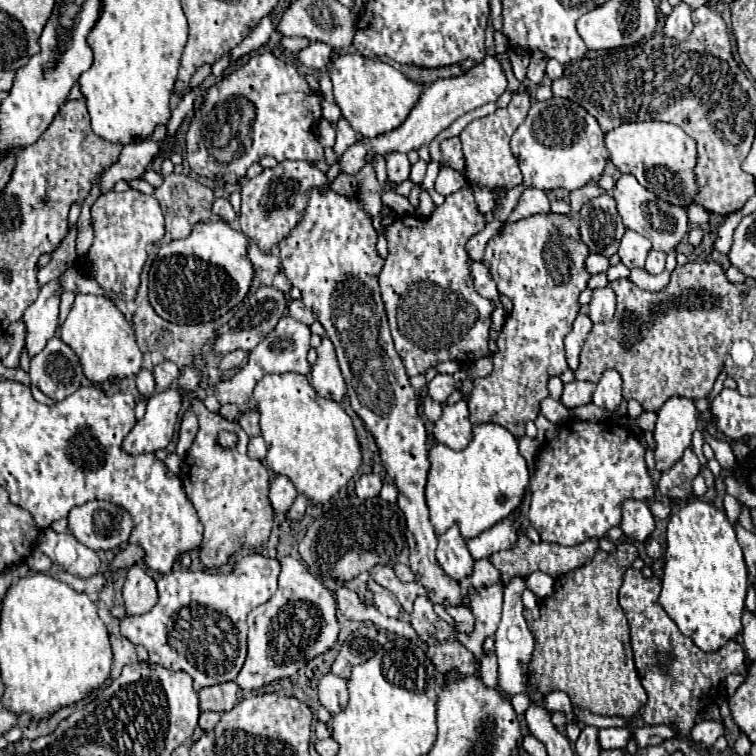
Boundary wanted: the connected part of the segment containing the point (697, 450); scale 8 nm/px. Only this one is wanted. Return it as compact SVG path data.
M698 428L693 434L691 447L696 456L698 457L700 465L707 466L708 460L703 454L702 450L703 444L704 444L703 432L701 429Z

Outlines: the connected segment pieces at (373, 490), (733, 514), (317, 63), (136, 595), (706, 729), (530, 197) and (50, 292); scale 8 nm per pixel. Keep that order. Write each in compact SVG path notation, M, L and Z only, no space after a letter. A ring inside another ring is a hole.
M364 474L356 482L356 494L360 498L376 498L382 488L382 478L376 474Z
M726 494L724 497L724 511L729 521L734 524L738 522L741 514L741 503L733 496Z
M312 42L308 48L304 48L300 54L298 54L298 60L308 66L308 68L316 68L316 70L322 70L330 64L332 60L332 54L334 50L324 44L324 42Z
M134 564L128 568L128 576L126 576L126 584L122 592L124 592L126 616L146 614L150 612L150 608L154 608L158 600L154 580L140 564Z
M704 720L700 724L696 724L690 732L690 740L702 748L702 750L710 750L714 746L714 742L724 734L722 722L712 722L712 720Z
M524 188L522 196L518 200L518 206L512 210L512 214L508 216L510 222L534 216L534 214L542 214L550 210L550 198L544 190L538 188Z
M54 280L42 286L38 298L26 308L22 316L22 322L26 326L26 346L24 348L30 358L42 352L46 342L56 334L60 294L62 294L60 280Z

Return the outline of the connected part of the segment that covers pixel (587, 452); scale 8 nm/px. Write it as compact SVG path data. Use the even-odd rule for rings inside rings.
M572 420L560 428L558 438L544 444L536 458L536 470L530 478L530 524L538 530L544 542L556 542L564 546L580 544L588 538L602 538L612 526L618 526L620 506L626 498L650 500L654 496L654 484L648 476L644 462L644 448L640 440L618 424L608 422L582 422Z

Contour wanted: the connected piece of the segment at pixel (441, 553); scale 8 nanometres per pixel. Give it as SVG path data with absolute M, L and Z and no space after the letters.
M458 526L448 528L442 536L438 536L436 560L444 574L452 580L466 580L472 574L474 558L466 548L466 540L462 538Z

